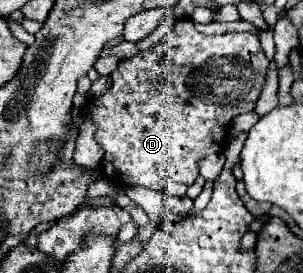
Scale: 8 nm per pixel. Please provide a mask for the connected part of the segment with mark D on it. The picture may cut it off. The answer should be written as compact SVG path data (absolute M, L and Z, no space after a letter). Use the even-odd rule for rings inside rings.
M189 19L177 21L161 43L131 59L121 59L117 69L111 73L109 91L87 103L93 123L97 125L95 139L105 149L105 157L101 161L103 175L119 185L141 185L155 191L163 191L169 183L193 185L199 177L197 161L225 149L231 119L255 109L265 83L267 65L269 59L261 49L259 37L253 33L229 31L225 35L203 35L195 31ZM155 81L171 83L173 91L151 91L155 89Z

